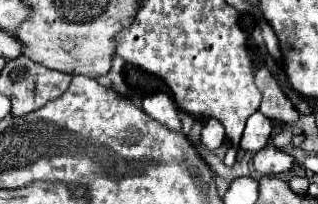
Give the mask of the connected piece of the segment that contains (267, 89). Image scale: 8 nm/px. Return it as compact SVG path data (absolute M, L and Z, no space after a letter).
M261 67L255 73L255 85L263 93L263 101L261 101L259 111L265 117L269 117L271 121L279 121L279 123L297 121L297 115L299 115L297 109L293 107L289 97L279 89L277 81L273 79L273 75L269 73L267 67Z

